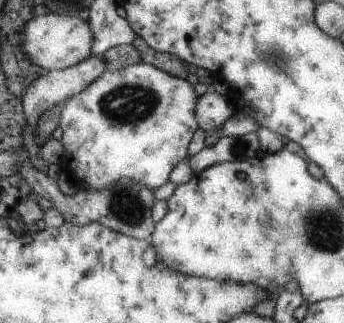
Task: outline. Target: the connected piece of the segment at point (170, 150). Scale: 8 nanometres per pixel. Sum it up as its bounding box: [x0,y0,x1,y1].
[60,63,199,191]

